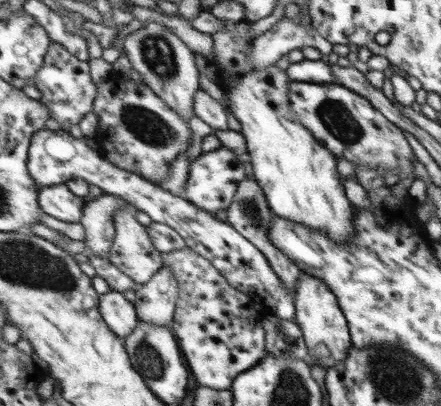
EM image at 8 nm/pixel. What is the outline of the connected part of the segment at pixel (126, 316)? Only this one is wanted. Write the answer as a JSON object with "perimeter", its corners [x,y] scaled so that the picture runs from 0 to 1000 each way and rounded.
{"perimeter":[[[256,712],[254,719],[229,729],[229,734],[227,766],[234,768],[252,813],[281,837],[308,820],[320,783],[311,756],[286,734],[286,724]]]}

